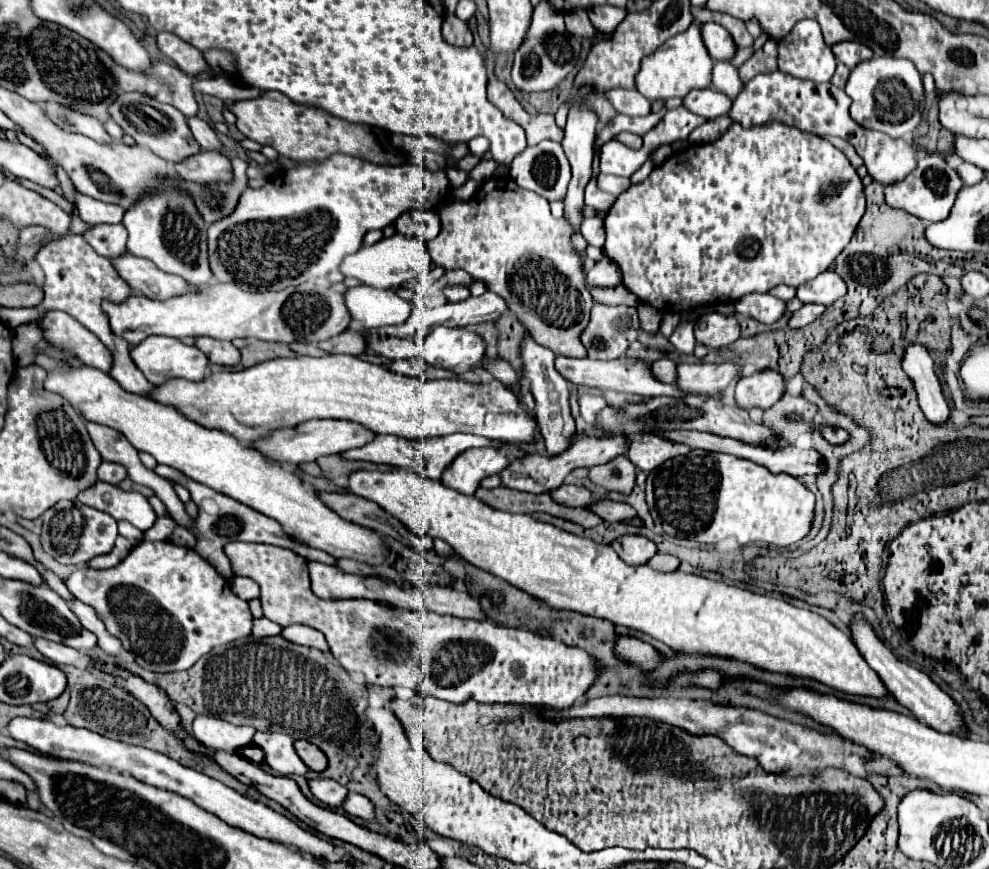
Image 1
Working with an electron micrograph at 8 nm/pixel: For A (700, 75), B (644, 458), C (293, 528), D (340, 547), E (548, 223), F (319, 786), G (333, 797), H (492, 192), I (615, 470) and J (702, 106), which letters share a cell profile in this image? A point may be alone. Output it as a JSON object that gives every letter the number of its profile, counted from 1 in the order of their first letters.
{"A":1,"B":2,"C":3,"D":3,"E":4,"F":5,"G":5,"H":4,"I":6,"J":7}

